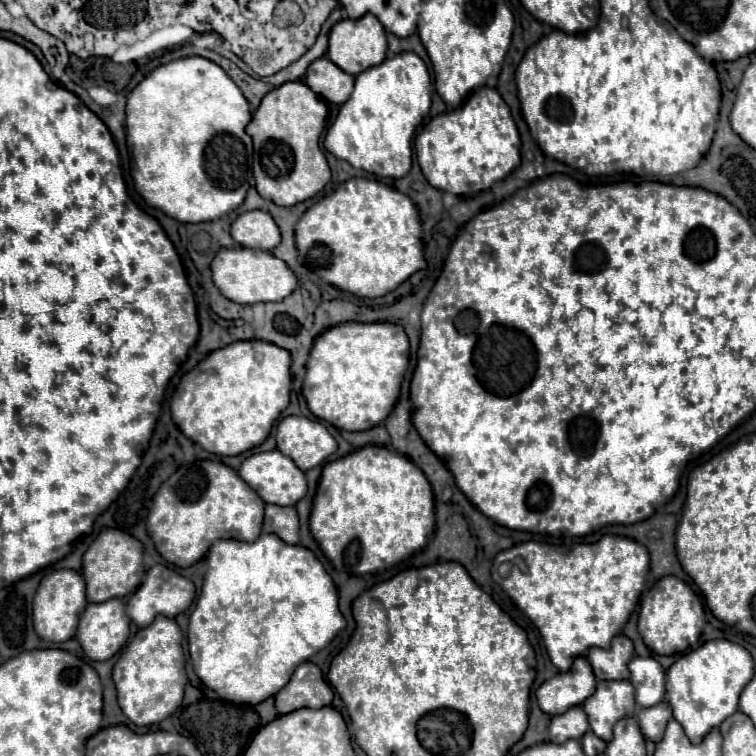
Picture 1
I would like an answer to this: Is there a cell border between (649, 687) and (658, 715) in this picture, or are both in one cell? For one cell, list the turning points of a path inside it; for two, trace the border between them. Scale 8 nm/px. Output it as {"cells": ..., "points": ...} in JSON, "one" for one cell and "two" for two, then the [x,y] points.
{"cells":"two","points":[[640,709],[646,709],[650,706],[658,705],[658,702],[661,702],[663,699],[665,699]]}

